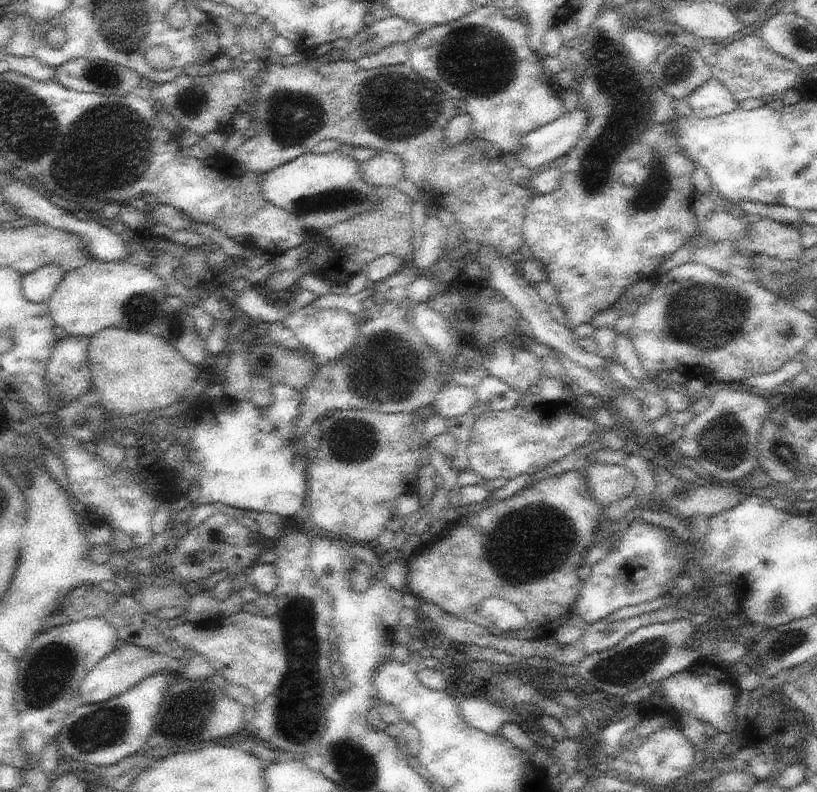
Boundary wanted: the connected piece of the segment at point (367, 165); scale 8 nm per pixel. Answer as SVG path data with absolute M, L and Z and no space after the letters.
M379 150L376 156L362 162L362 176L372 186L395 187L403 179L402 160L398 154Z

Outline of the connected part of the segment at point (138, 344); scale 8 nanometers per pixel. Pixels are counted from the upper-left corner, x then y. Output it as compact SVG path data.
M110 327L98 332L91 340L88 348L91 385L100 396L100 404L114 416L150 413L179 402L193 391L202 370L152 331L141 333Z

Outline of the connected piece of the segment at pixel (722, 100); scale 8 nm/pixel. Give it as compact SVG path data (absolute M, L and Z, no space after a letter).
M714 77L694 90L687 98L687 102L700 118L728 114L740 107L739 102L730 94L730 90Z

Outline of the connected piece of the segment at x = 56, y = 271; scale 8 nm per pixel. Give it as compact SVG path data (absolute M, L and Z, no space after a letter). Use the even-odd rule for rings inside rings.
M49 264L24 275L22 290L24 296L33 303L47 303L56 287L64 280L66 273L62 266Z

